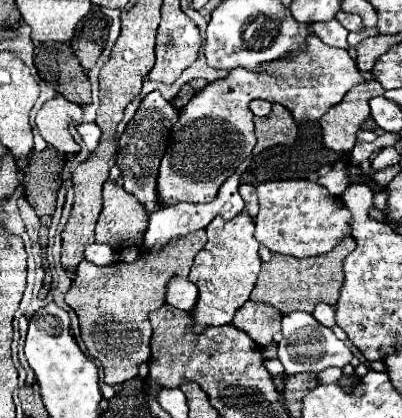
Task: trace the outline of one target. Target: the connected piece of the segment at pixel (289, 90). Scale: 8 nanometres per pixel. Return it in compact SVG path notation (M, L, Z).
M314 33L306 37L304 51L266 63L262 71L238 67L226 79L208 83L180 109L180 117L170 129L170 141L158 173L160 201L208 203L216 197L220 185L251 154L257 142L253 113L248 107L252 99L280 103L296 121L316 121L358 83L364 83L364 77L348 51L322 43Z

